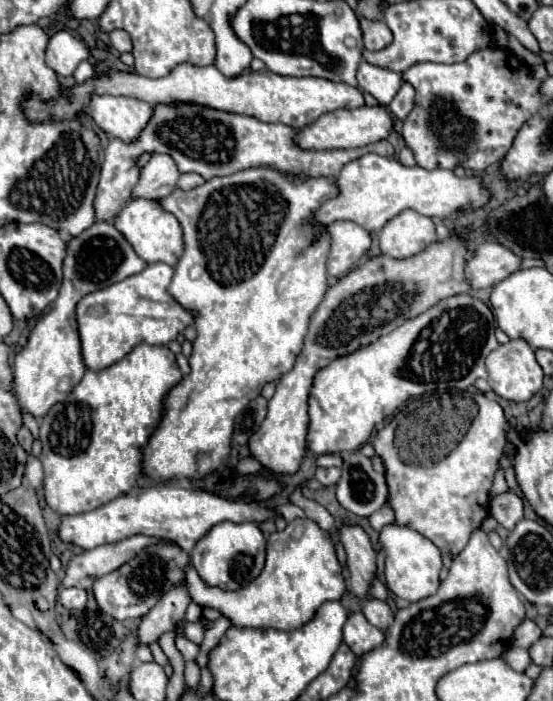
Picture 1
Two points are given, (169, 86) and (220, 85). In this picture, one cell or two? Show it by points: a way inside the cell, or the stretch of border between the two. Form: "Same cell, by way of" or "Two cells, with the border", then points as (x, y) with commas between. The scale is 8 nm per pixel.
Same cell, by way of (189, 92)

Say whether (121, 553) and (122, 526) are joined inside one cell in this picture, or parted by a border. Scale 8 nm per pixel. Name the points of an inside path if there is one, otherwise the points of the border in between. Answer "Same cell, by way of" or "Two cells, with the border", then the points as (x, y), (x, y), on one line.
Two cells, with the border (82, 550), (96, 549), (101, 545), (114, 545), (135, 535), (160, 537), (169, 541)

